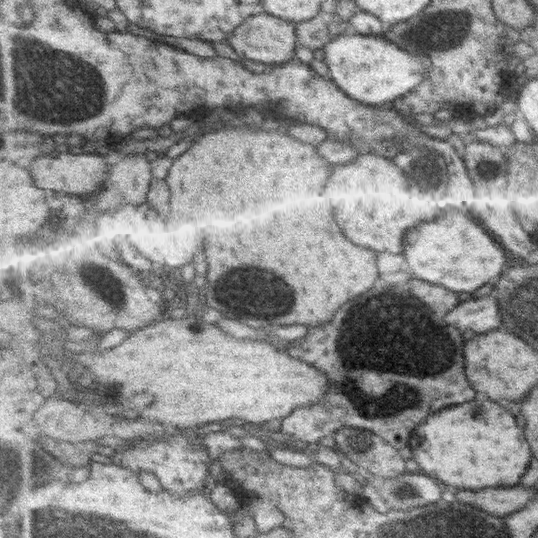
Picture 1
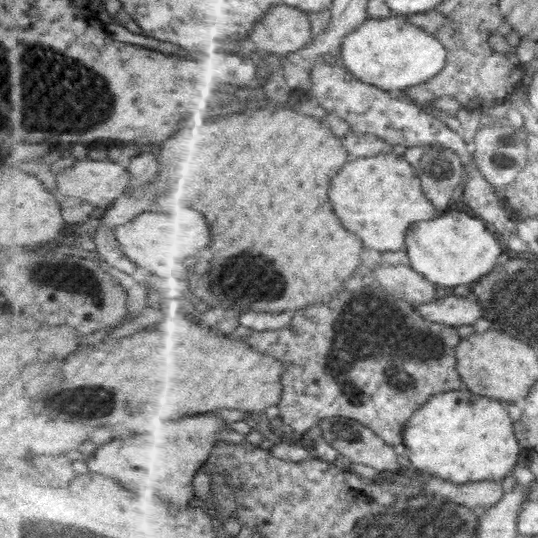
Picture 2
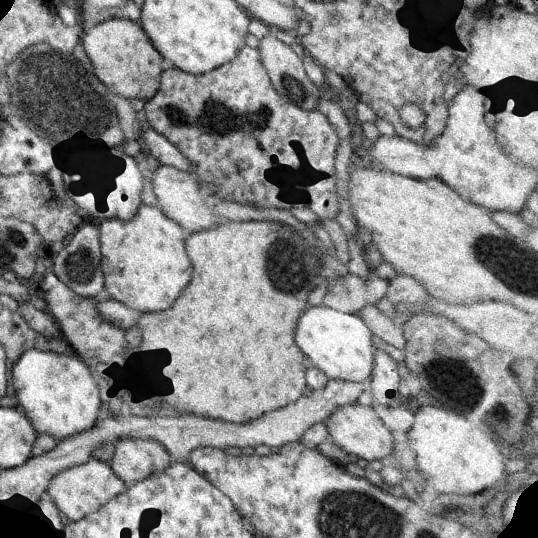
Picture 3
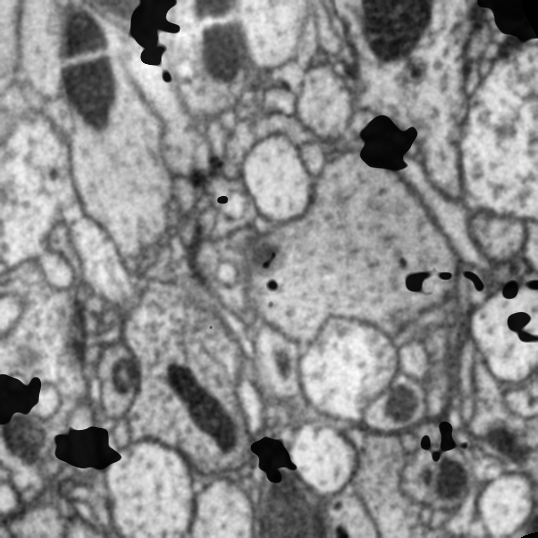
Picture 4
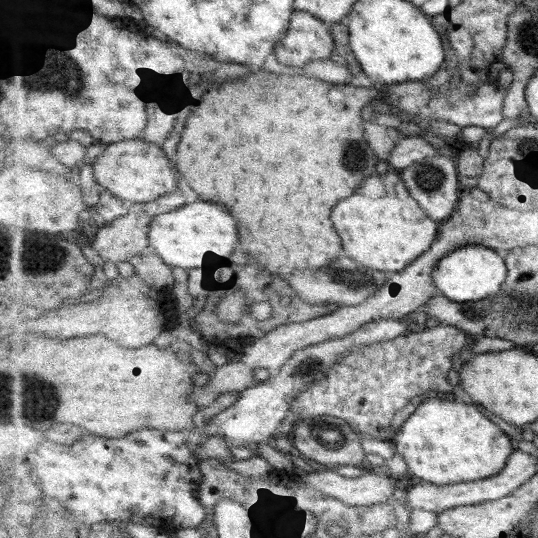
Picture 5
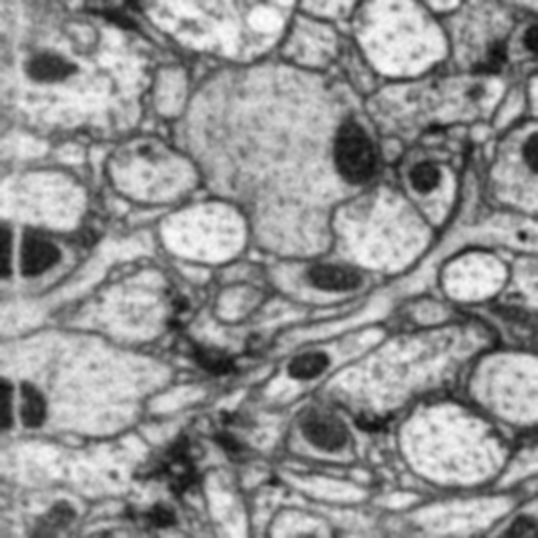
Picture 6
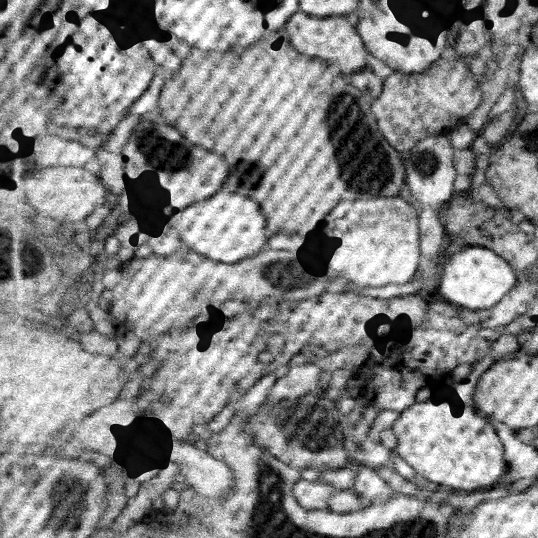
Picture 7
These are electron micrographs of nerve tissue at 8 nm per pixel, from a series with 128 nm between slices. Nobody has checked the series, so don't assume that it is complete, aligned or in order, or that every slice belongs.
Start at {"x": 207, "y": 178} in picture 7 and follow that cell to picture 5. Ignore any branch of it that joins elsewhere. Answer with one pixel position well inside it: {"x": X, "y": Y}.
{"x": 137, "y": 171}

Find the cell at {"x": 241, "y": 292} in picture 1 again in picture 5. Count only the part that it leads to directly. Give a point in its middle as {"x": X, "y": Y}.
{"x": 281, "y": 157}

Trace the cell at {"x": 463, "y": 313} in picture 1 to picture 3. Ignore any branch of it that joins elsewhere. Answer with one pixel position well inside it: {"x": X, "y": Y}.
{"x": 158, "y": 145}

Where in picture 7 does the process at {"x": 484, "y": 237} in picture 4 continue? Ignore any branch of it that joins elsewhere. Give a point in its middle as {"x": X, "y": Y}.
{"x": 333, "y": 39}

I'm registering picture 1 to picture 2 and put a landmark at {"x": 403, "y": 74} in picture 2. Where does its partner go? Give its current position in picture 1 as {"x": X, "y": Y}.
{"x": 393, "y": 83}

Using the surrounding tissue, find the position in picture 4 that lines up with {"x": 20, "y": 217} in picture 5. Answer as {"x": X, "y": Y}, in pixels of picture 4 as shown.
{"x": 254, "y": 15}

